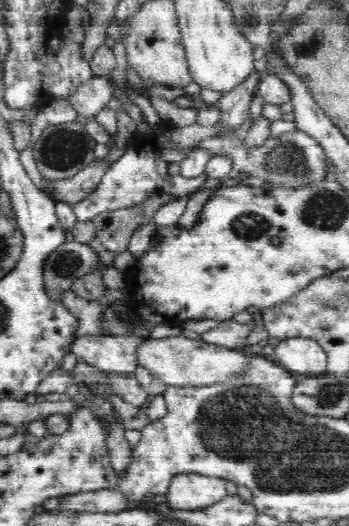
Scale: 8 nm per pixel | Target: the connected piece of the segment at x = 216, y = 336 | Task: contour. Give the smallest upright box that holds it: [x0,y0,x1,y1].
[201,319,252,350]

